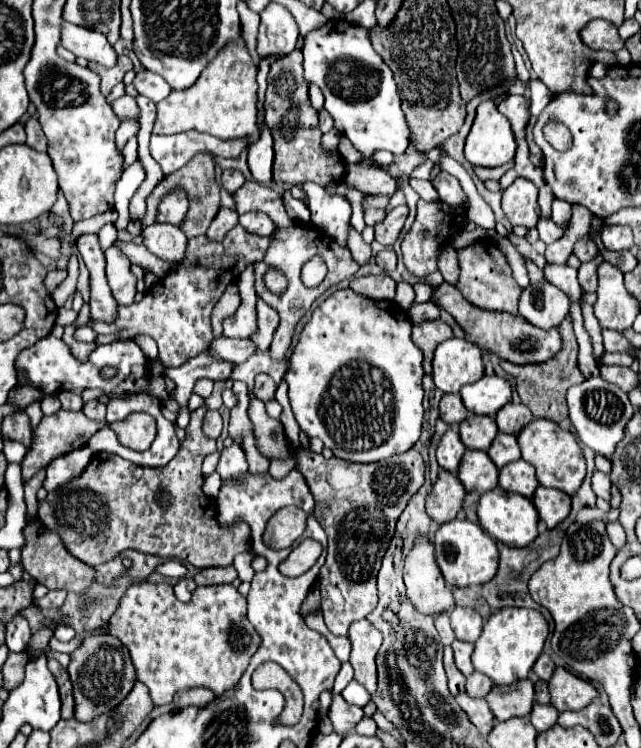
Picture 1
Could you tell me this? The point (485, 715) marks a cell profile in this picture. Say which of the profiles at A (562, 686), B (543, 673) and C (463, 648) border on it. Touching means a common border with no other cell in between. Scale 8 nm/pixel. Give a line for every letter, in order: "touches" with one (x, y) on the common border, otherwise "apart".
A: apart
B: apart
C: apart

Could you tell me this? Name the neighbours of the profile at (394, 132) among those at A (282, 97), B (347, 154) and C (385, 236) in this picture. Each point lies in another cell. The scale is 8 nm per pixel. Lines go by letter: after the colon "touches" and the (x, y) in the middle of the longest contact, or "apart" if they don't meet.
A: touches (303, 67)
B: touches (354, 147)
C: apart

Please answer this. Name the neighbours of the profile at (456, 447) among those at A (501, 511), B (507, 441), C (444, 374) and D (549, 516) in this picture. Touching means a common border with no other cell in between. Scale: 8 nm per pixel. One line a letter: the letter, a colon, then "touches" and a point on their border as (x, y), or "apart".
A: apart
B: apart
C: apart
D: apart

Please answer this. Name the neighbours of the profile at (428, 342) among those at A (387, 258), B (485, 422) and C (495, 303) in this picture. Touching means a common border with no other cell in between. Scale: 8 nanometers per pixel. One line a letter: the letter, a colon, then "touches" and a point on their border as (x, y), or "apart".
A: apart
B: apart
C: apart

